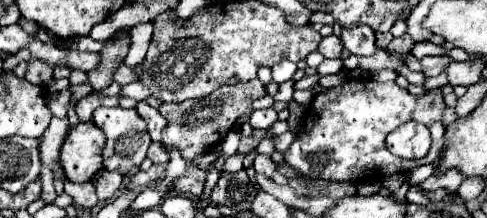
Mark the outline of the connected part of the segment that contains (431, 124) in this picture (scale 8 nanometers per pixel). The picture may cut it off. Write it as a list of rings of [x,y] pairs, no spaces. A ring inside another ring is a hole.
[[[352,78],[344,82],[342,86],[322,90],[306,116],[306,122],[302,130],[298,132],[298,138],[294,144],[284,152],[286,162],[298,170],[300,174],[308,178],[322,178],[330,182],[364,182],[364,180],[382,180],[388,174],[404,174],[416,166],[422,164],[434,164],[440,156],[440,148],[444,142],[444,126],[442,126],[442,114],[444,114],[444,100],[440,94],[422,94],[422,96],[412,96],[408,90],[400,88],[396,82],[374,82],[370,78]],[[408,120],[418,120],[428,126],[432,132],[432,146],[430,152],[420,158],[420,160],[404,160],[388,152],[386,148],[386,136],[392,128],[408,122]]]

